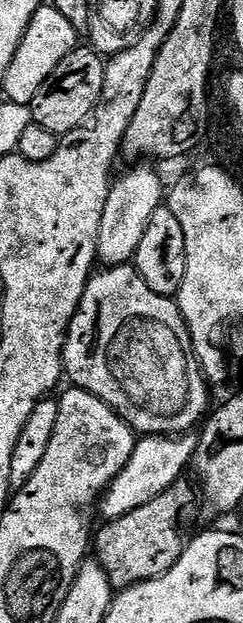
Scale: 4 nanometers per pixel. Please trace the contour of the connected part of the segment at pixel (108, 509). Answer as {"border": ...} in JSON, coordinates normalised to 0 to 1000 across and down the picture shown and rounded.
{"border":[[[794,698],[584,700],[564,709],[539,737],[523,737],[523,750],[506,756],[490,756],[490,762],[453,775],[407,806],[407,823],[416,817],[420,831],[461,833],[490,827],[523,827],[523,820],[556,820],[556,814],[588,814],[588,807],[621,807],[621,801],[638,801],[638,795],[671,795],[671,788],[687,788],[687,782],[749,770],[757,759],[745,758],[782,751],[807,721],[811,701]]]}

